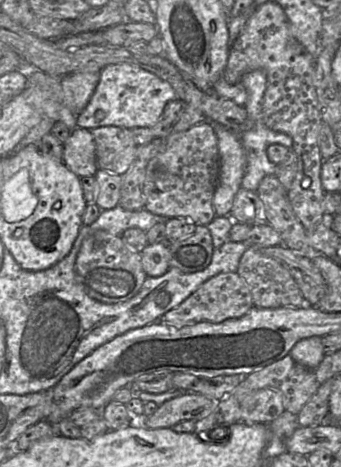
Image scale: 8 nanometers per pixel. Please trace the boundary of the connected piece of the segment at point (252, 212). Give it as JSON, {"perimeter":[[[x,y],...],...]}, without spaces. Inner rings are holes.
{"perimeter":[[[243,187],[235,195],[231,218],[235,223],[268,224],[265,207],[257,191],[247,190]]]}

